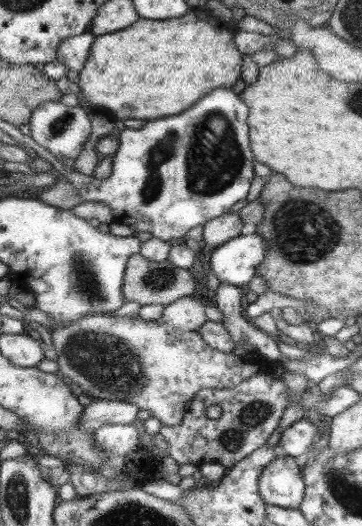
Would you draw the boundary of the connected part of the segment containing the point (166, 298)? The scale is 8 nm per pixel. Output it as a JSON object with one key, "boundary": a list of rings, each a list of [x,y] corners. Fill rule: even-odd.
{"boundary":[[[139,252],[133,254],[125,268],[124,275],[120,278],[123,283],[123,293],[126,302],[139,302],[141,305],[161,304],[168,306],[178,298],[192,295],[196,288],[195,279],[186,269],[178,268],[171,262],[148,261]]]}

